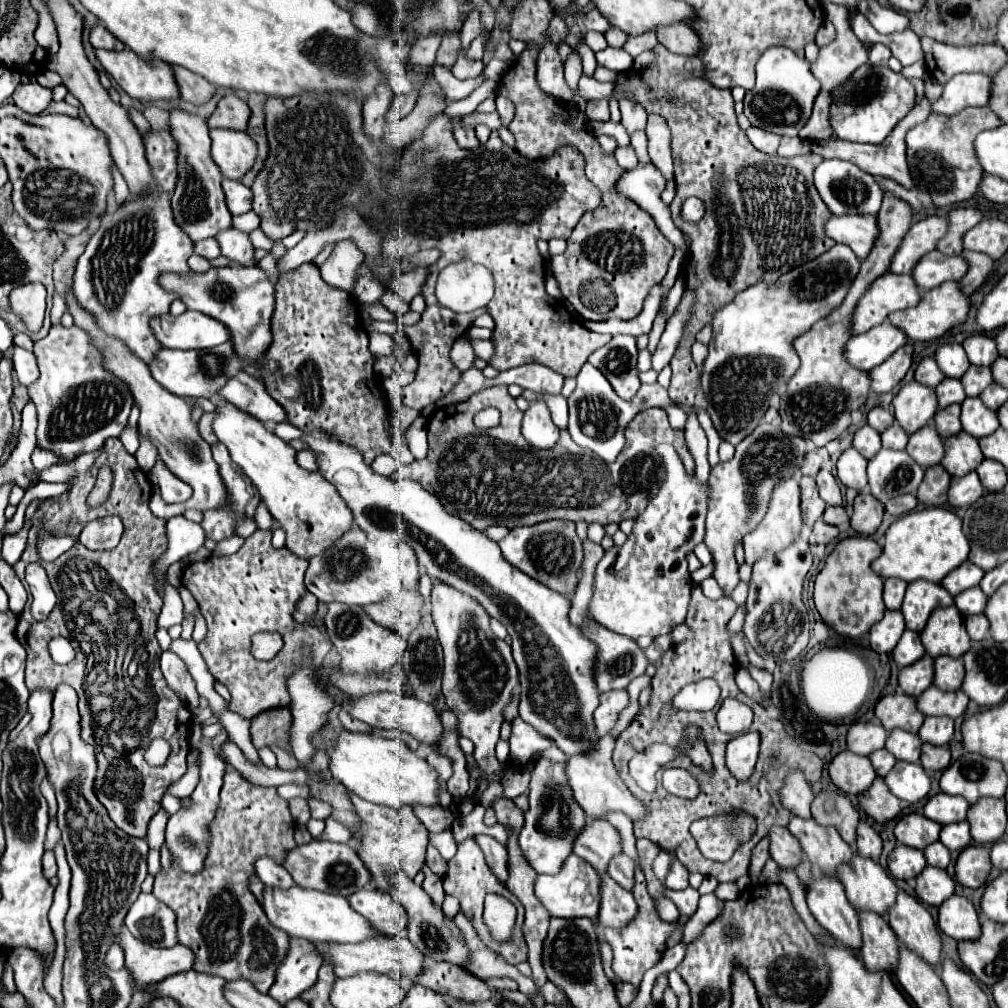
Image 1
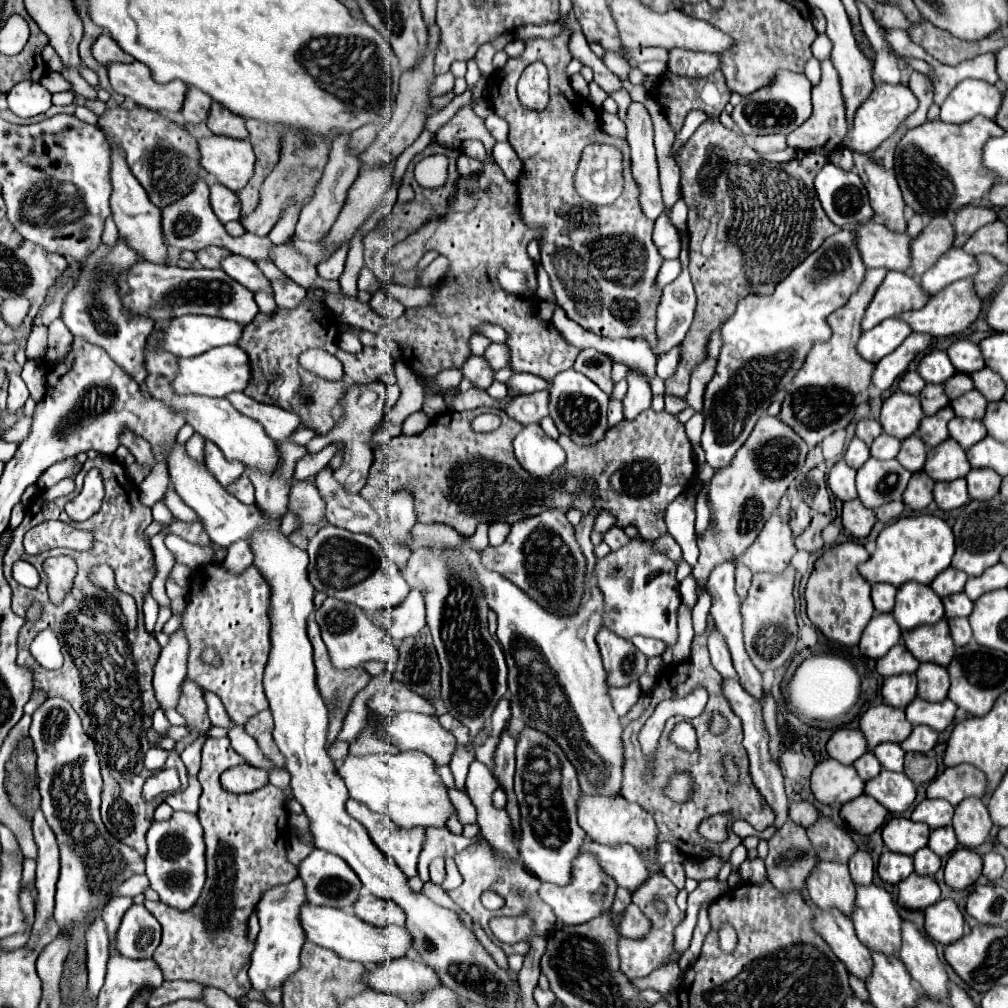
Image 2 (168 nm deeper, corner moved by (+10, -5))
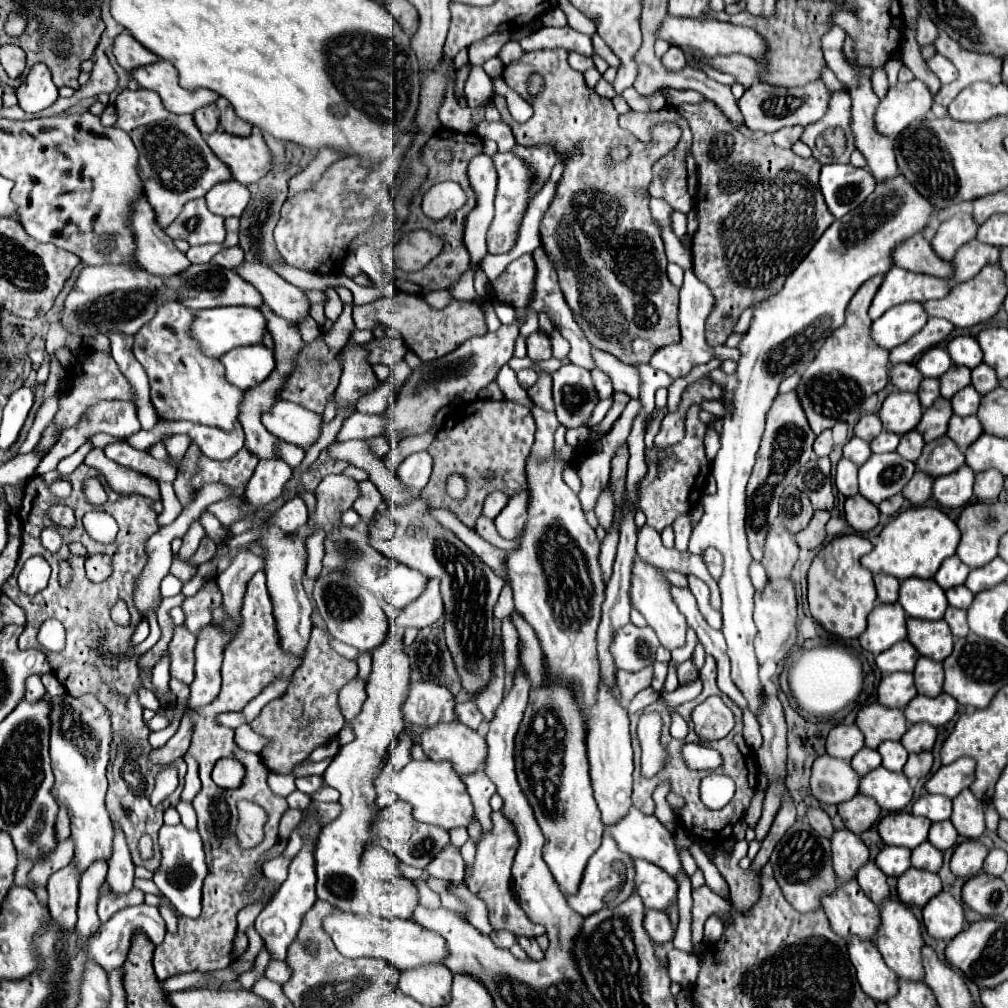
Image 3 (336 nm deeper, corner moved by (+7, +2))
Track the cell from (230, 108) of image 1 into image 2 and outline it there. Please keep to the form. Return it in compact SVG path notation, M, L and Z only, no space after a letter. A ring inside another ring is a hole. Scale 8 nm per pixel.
M214 102L210 112L208 112L208 120L206 126L214 132L214 134L222 134L222 136L230 136L230 138L246 138L246 126L244 126L244 118L230 112L228 108L224 108L222 104Z

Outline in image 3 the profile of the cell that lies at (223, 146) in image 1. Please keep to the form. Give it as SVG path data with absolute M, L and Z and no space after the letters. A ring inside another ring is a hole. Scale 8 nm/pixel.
M217 131L205 137L205 141L213 149L213 153L229 165L233 179L243 185L251 185L265 177L267 171L271 171L271 149L267 149L267 143L263 141L261 133L237 137Z

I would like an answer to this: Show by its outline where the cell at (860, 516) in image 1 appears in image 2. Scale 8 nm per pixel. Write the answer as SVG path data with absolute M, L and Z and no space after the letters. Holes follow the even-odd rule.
M848 500L844 502L844 510L842 510L842 524L844 530L854 536L854 538L866 538L872 530L876 522L876 516L872 510L864 508L864 504L860 504L860 500Z

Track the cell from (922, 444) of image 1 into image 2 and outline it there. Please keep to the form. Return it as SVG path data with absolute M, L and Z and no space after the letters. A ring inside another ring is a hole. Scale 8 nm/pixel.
M912 434L902 440L902 448L896 458L910 472L920 472L926 464L926 444L920 440L918 434Z

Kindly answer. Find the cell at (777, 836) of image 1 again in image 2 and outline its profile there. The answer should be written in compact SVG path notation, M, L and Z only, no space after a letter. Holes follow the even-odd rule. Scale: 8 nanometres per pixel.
M786 822L768 840L768 848L768 880L782 892L802 890L808 874L818 862L818 854L806 836L806 828Z

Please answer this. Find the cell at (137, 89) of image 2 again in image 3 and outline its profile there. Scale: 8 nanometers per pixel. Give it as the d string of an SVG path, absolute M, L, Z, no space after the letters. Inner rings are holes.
M157 61L153 65L139 67L133 73L133 79L151 91L157 91L165 109L171 113L195 113L201 107L213 105L219 97L213 91L199 89L189 93L179 85L179 73L169 61Z

